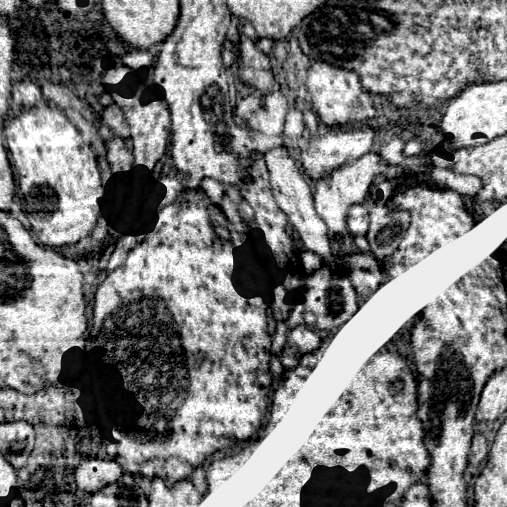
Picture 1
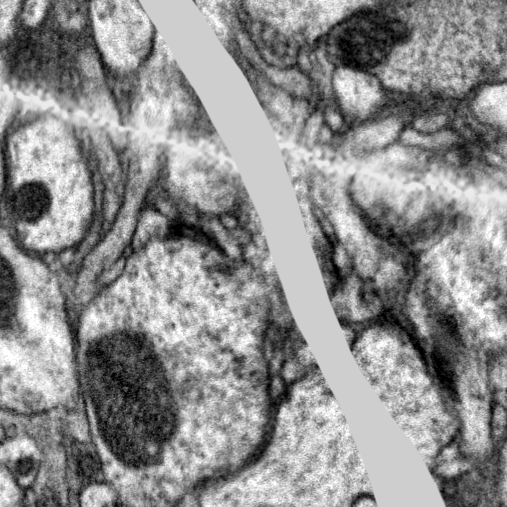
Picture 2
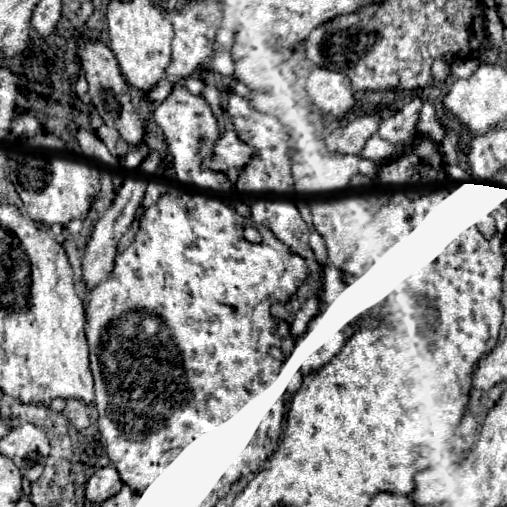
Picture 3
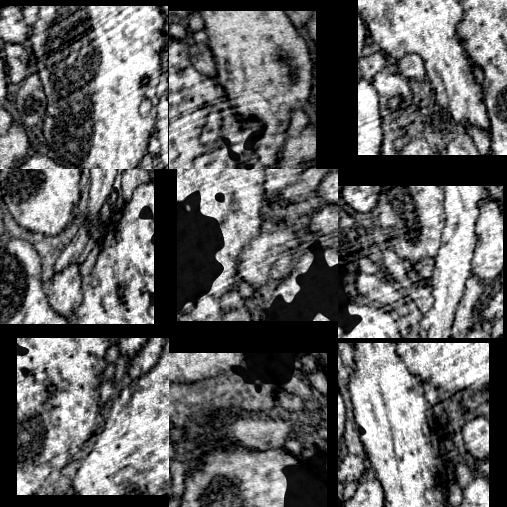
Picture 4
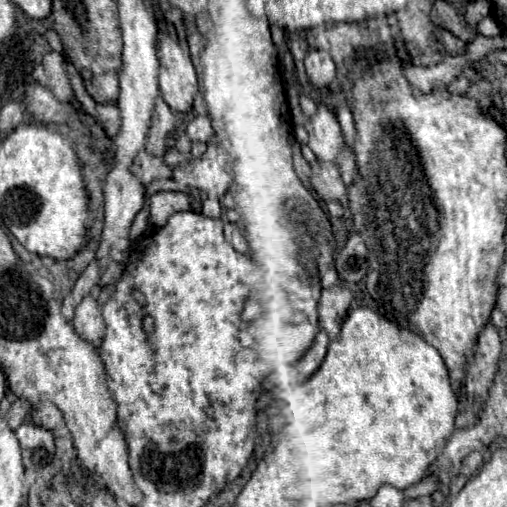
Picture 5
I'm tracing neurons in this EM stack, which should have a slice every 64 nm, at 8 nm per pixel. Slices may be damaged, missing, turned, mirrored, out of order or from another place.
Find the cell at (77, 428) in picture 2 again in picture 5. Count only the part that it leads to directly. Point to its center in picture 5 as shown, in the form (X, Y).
(47, 415)

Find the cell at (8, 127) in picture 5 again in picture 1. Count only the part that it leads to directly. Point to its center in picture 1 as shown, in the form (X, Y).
(29, 94)

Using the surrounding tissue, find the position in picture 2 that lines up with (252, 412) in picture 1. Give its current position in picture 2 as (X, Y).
(251, 430)

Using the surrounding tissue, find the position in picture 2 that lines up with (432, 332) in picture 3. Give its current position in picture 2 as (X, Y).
(451, 339)

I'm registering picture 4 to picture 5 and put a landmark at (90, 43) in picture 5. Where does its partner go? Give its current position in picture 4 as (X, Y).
(413, 231)

